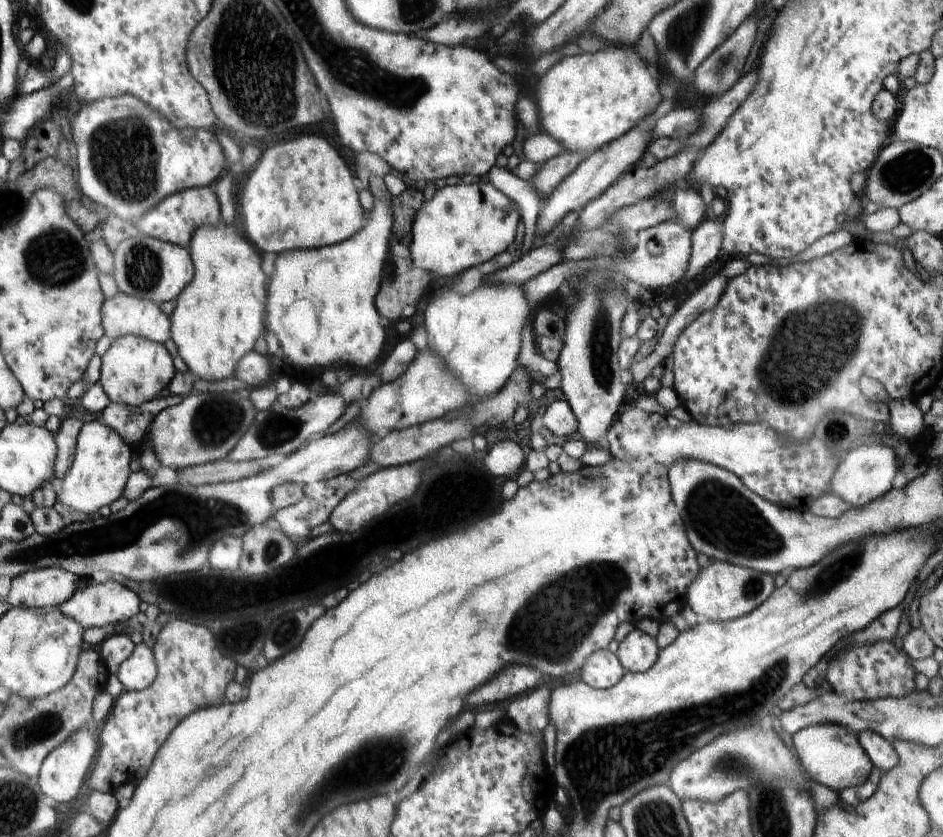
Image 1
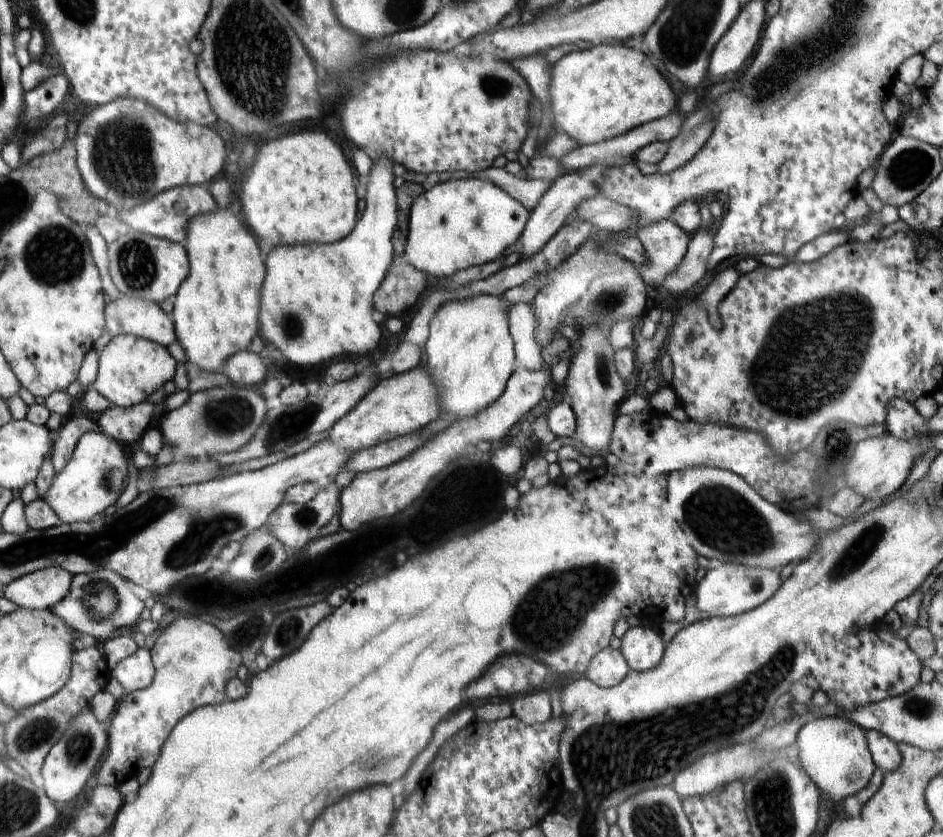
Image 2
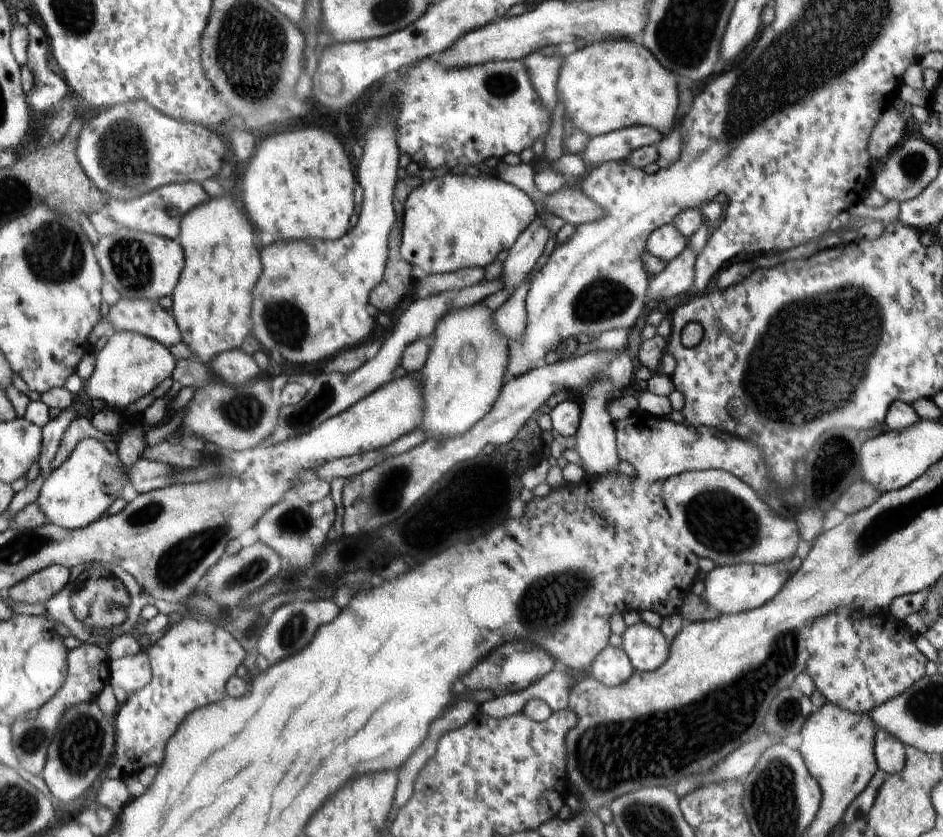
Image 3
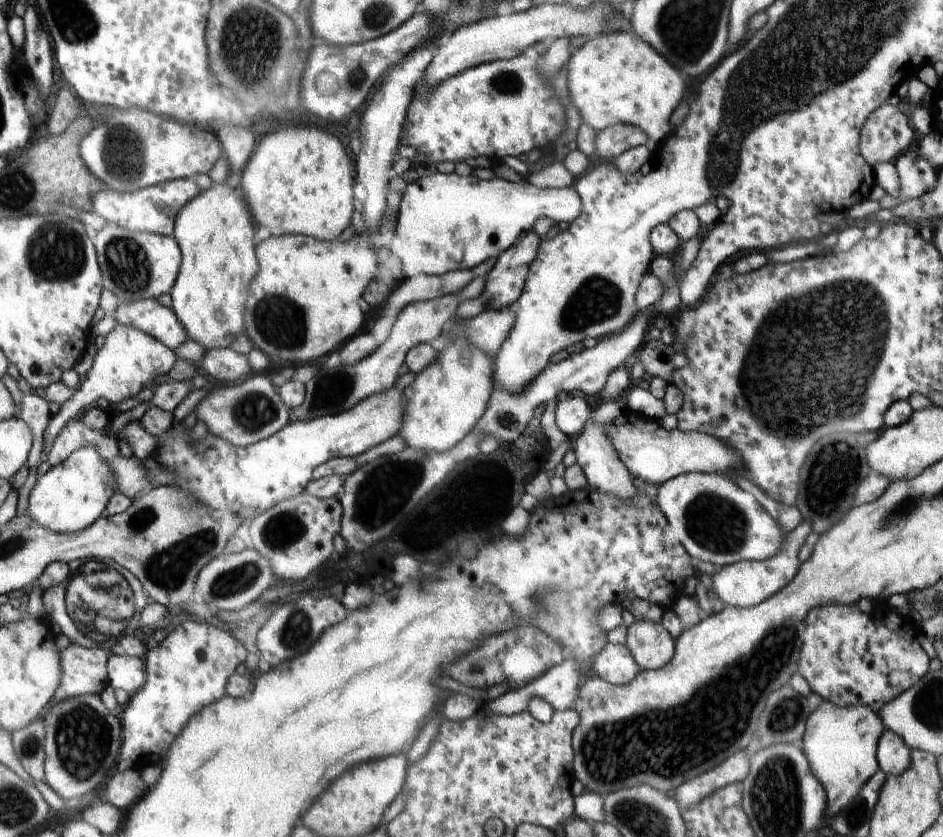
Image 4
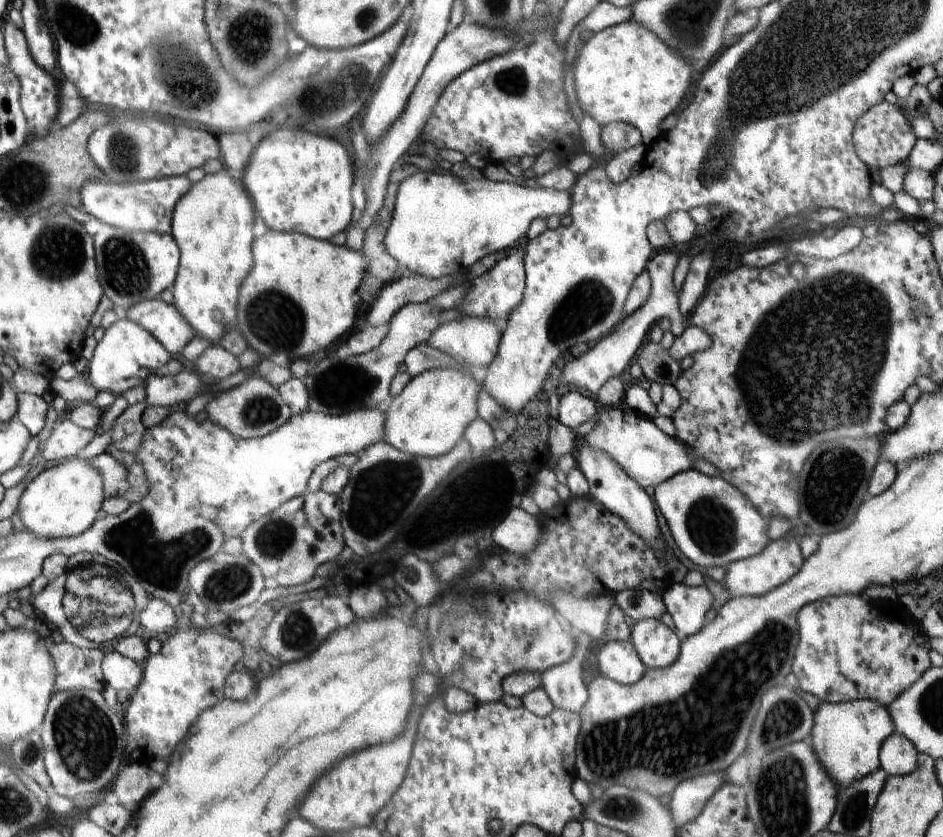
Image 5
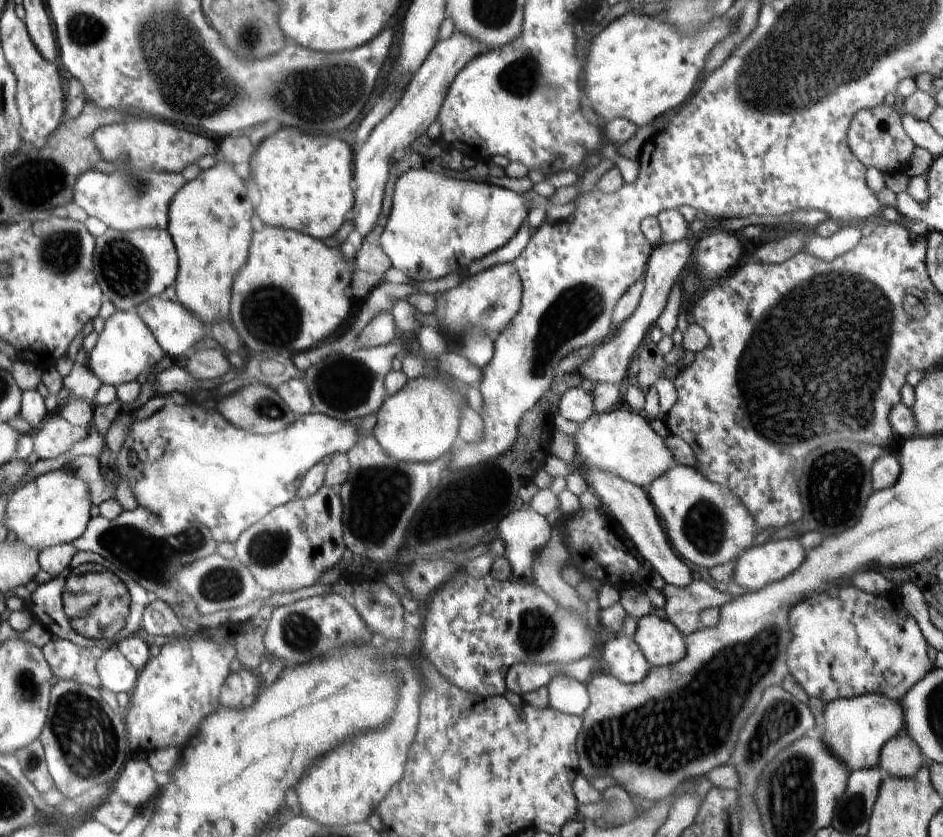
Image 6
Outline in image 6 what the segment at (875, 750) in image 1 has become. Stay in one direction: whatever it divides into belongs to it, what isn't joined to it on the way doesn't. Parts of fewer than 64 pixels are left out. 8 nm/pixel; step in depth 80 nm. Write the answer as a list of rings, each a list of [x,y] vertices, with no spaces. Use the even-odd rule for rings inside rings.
[[[902,728],[882,747],[879,763],[890,777],[912,778],[920,770],[923,761],[921,748]]]

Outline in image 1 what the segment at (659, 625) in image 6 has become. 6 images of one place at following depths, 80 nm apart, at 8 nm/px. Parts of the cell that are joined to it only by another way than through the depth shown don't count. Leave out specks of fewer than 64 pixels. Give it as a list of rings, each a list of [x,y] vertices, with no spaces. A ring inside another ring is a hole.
[[[635,629],[620,642],[616,654],[625,672],[644,673],[654,666],[659,652],[656,638]]]

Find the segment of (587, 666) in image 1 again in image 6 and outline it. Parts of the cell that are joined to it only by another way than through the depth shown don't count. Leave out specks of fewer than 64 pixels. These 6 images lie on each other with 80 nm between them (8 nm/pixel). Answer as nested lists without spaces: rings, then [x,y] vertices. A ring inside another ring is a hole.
[[[624,636],[612,637],[606,641],[601,666],[608,675],[630,684],[642,682],[650,670],[649,662],[634,639]]]

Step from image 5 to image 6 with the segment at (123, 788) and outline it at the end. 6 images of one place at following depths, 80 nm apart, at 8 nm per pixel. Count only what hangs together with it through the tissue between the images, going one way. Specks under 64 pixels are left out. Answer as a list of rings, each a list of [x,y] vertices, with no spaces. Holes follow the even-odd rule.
[[[132,759],[120,773],[120,778],[114,785],[114,792],[118,793],[125,803],[140,808],[150,802],[152,796],[158,792],[154,772],[147,760]]]

